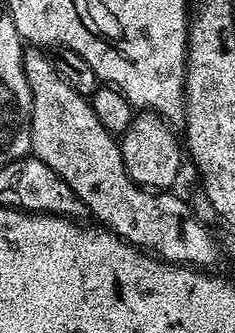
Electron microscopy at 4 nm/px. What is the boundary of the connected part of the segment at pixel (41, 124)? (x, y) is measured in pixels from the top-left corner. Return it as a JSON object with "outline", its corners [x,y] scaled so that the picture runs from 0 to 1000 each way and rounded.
{"outline":[[[140,138],[106,156],[106,219],[115,222],[115,246],[132,258],[132,282],[140,285],[140,339],[132,342],[132,414],[140,417],[136,465],[162,468],[183,486],[200,486],[200,498],[217,498],[217,511],[234,511],[234,523],[251,523],[268,535],[268,547],[285,547],[285,559],[302,559],[302,571],[319,571],[332,601],[362,610],[362,634],[383,652],[400,649],[409,670],[434,685],[460,685],[506,718],[536,721],[545,733],[574,736],[609,757],[630,757],[689,781],[706,781],[715,793],[779,793],[791,799],[834,799],[860,811],[889,811],[906,790],[932,775],[932,721],[889,700],[889,685],[872,673],[855,673],[847,652],[821,640],[821,625],[770,589],[749,589],[736,571],[638,571],[604,565],[579,553],[540,523],[540,498],[523,498],[523,462],[502,411],[489,411],[447,387],[438,366],[421,366],[421,354],[404,354],[404,330],[391,309],[366,291],[340,288],[319,270],[302,270],[302,258],[285,258],[285,246],[268,246],[268,234],[234,210],[221,177],[204,165],[191,168],[170,141]]]}

